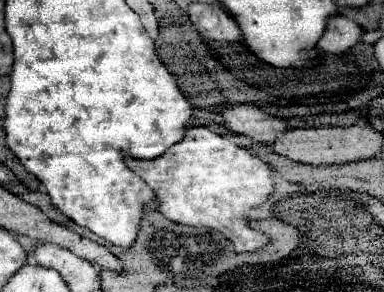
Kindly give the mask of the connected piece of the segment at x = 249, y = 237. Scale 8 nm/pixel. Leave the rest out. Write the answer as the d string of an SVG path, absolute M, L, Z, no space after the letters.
M191 126L185 132L185 138L173 144L165 154L153 160L139 160L131 156L123 156L129 170L133 170L139 178L147 182L147 186L155 192L155 210L159 210L165 218L175 220L179 224L187 226L203 226L217 230L225 234L233 244L237 252L251 252L267 244L267 236L261 232L255 232L247 226L251 220L251 210L267 200L267 196L273 192L273 172L271 168L257 156L251 156L245 148L229 142L227 138L211 132L205 126Z

